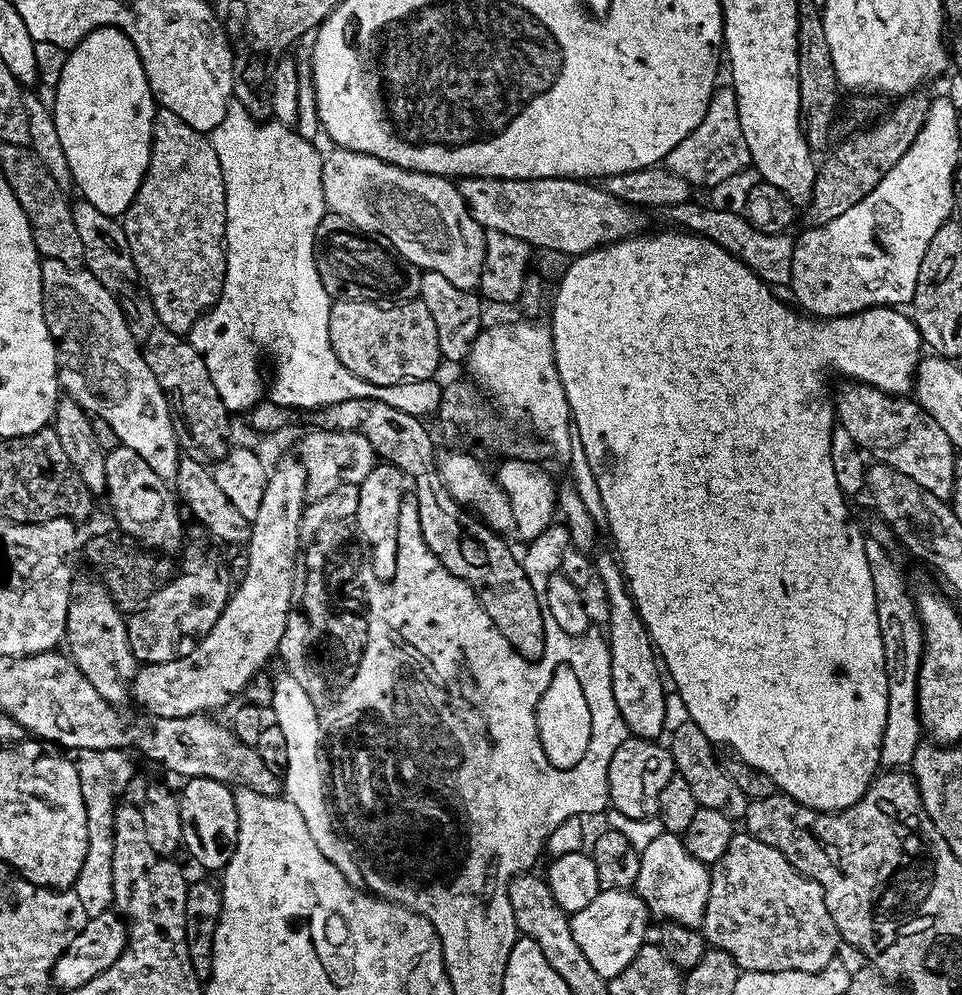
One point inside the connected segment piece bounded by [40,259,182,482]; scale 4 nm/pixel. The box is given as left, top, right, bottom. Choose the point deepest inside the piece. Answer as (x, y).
(99, 364)

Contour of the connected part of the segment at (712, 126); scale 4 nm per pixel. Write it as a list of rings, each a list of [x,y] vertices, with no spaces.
[[[730,86],[717,87],[702,122],[698,122],[698,126],[694,126],[694,130],[690,130],[690,134],[686,134],[686,138],[682,138],[682,142],[678,142],[678,146],[674,146],[670,154],[666,154],[662,164],[674,175],[703,190],[709,190],[724,178],[749,167],[750,150],[746,146],[746,138],[742,138],[742,122],[738,122],[738,102]]]

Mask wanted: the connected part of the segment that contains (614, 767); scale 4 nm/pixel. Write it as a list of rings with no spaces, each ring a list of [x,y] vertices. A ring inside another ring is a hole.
[[[629,735],[627,740],[622,742],[622,746],[618,746],[618,750],[614,750],[614,758],[610,758],[610,766],[608,767],[608,802],[620,816],[625,816],[628,822],[633,820],[647,820],[655,817],[659,813],[658,798],[660,791],[666,787],[666,782],[670,782],[670,778],[677,775],[676,764],[672,761],[671,751],[667,747],[664,748],[660,742],[656,740],[644,740],[640,736]]]

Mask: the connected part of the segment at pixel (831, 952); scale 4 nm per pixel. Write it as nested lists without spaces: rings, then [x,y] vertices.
[[[747,830],[737,831],[730,838],[730,846],[726,846],[726,854],[711,865],[711,880],[709,882],[709,900],[706,902],[702,931],[704,939],[713,948],[720,948],[743,971],[746,972],[821,972],[831,960],[837,959],[836,947],[841,947],[840,931],[834,926],[834,918],[830,918],[830,910],[826,906],[826,898],[822,886],[809,876],[804,876],[790,863],[774,846],[766,846],[766,842],[758,842]]]

